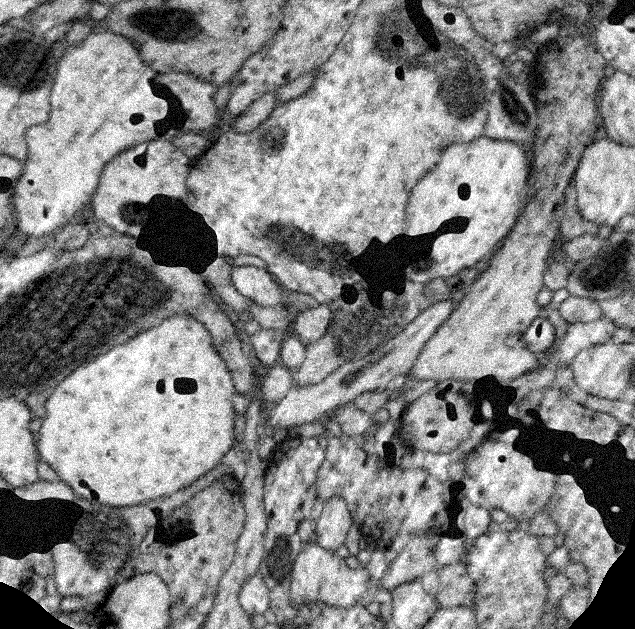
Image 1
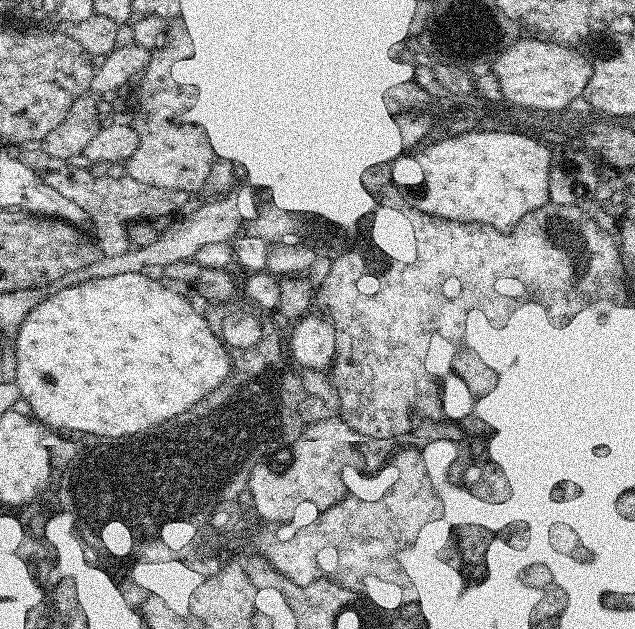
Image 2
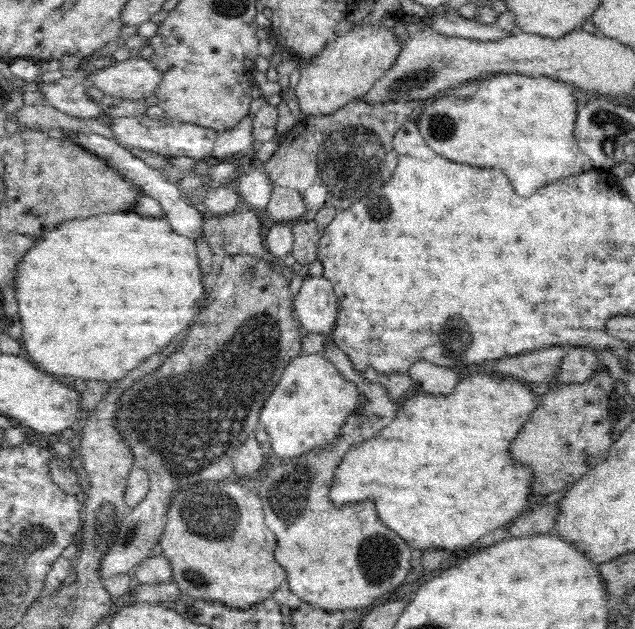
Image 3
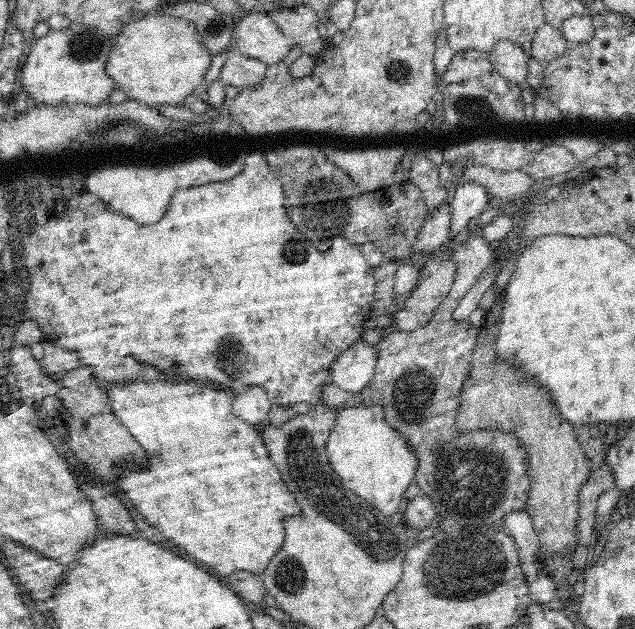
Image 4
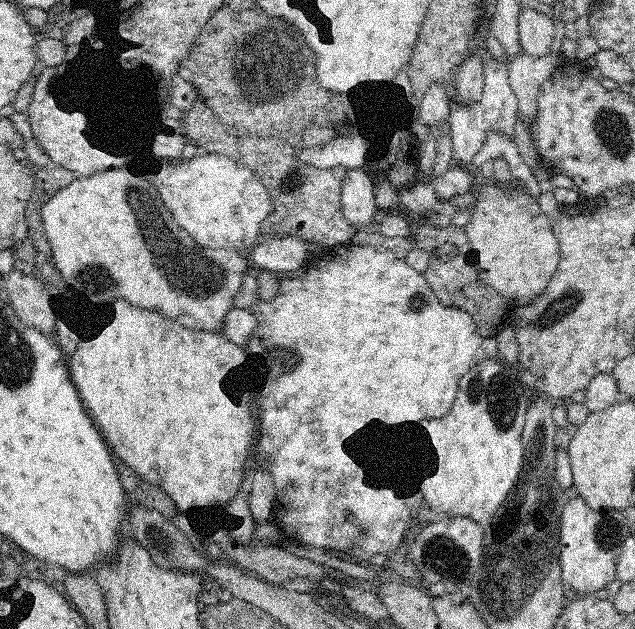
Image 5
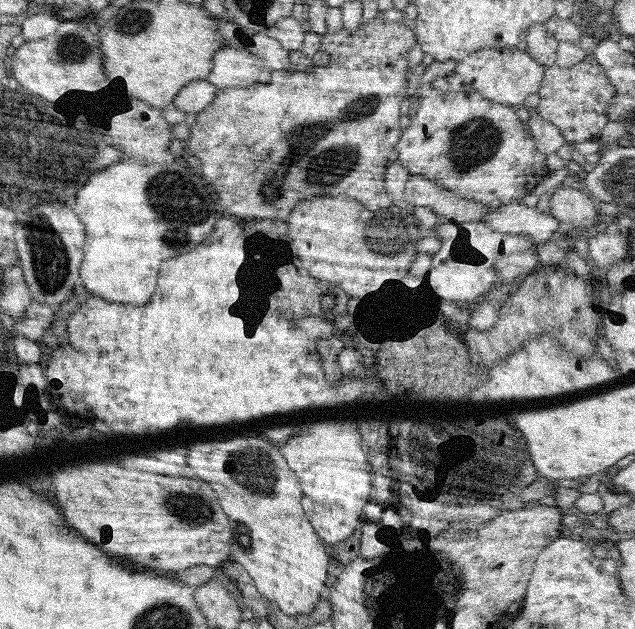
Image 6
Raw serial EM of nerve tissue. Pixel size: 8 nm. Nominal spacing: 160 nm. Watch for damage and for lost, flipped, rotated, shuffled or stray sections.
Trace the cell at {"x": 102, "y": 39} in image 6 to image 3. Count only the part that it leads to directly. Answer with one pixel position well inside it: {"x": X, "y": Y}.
{"x": 553, "y": 0}

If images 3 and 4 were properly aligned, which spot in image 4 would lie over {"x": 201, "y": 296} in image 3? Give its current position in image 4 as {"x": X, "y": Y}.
{"x": 478, "y": 333}

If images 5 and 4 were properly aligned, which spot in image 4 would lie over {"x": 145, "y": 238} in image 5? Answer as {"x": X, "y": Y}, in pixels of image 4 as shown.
{"x": 335, "y": 518}

